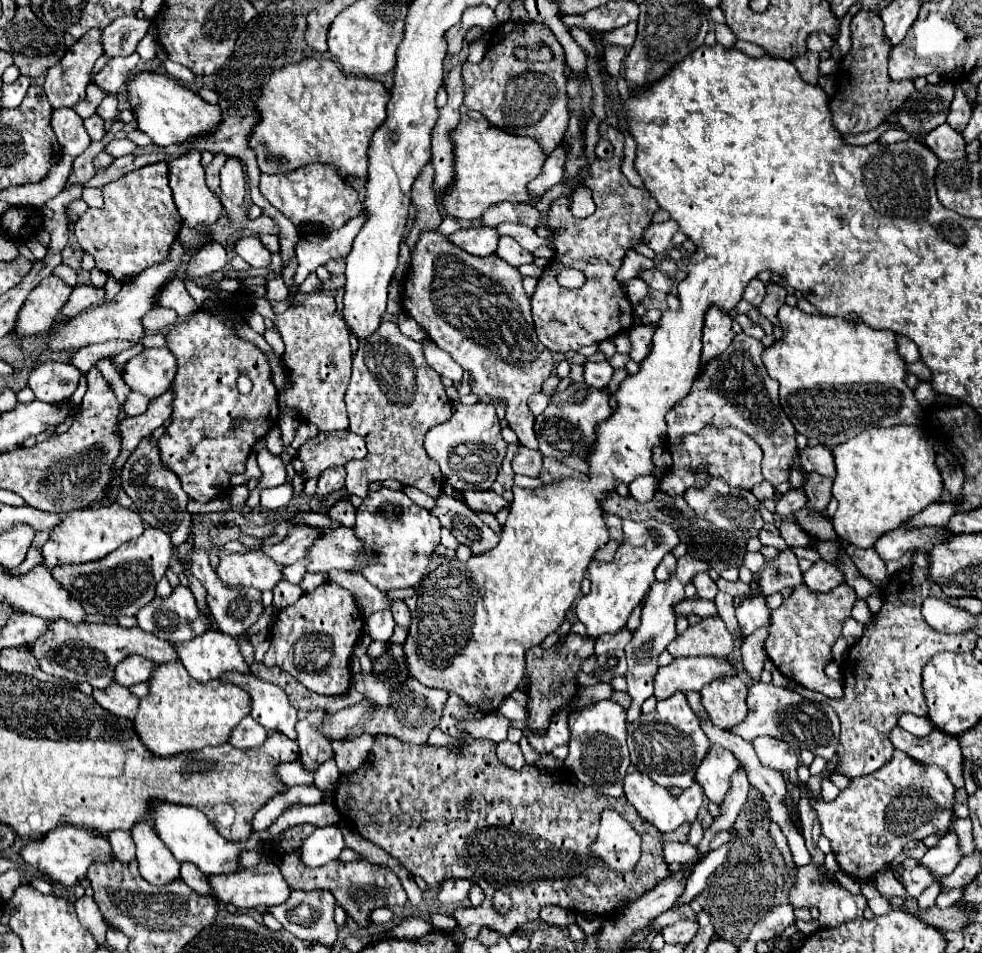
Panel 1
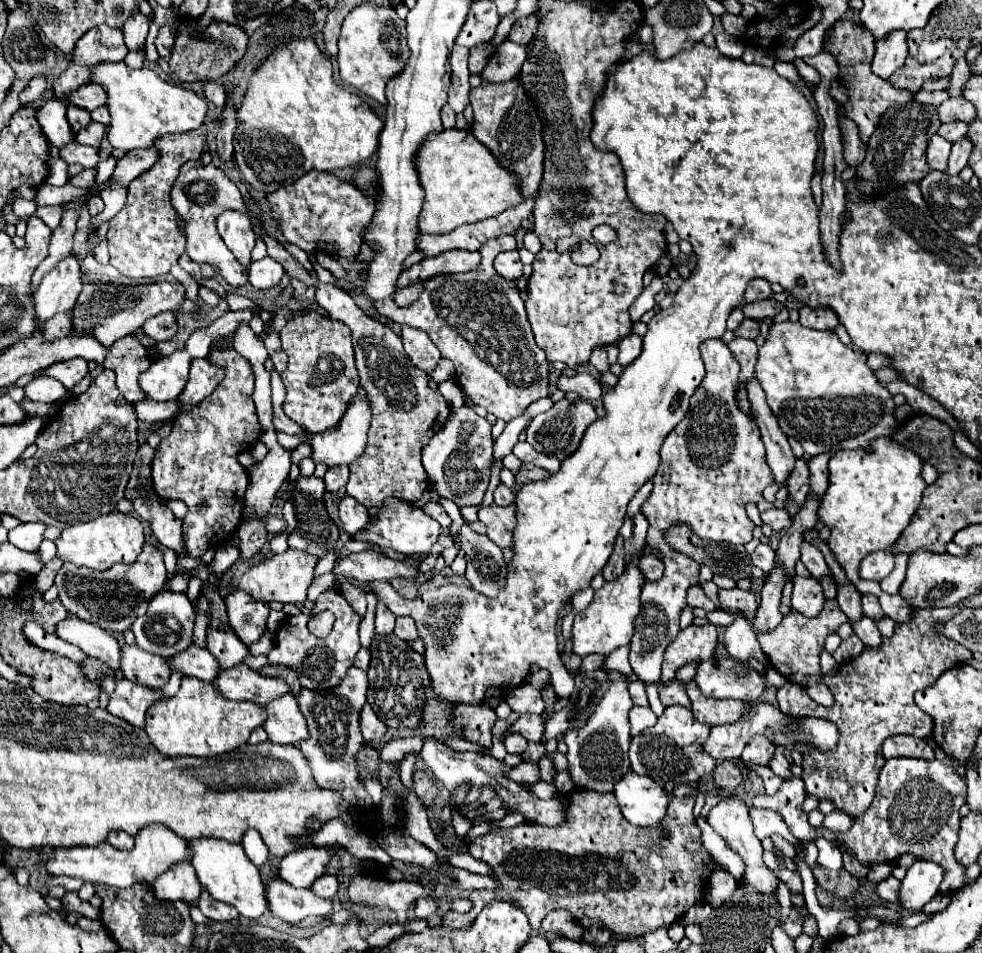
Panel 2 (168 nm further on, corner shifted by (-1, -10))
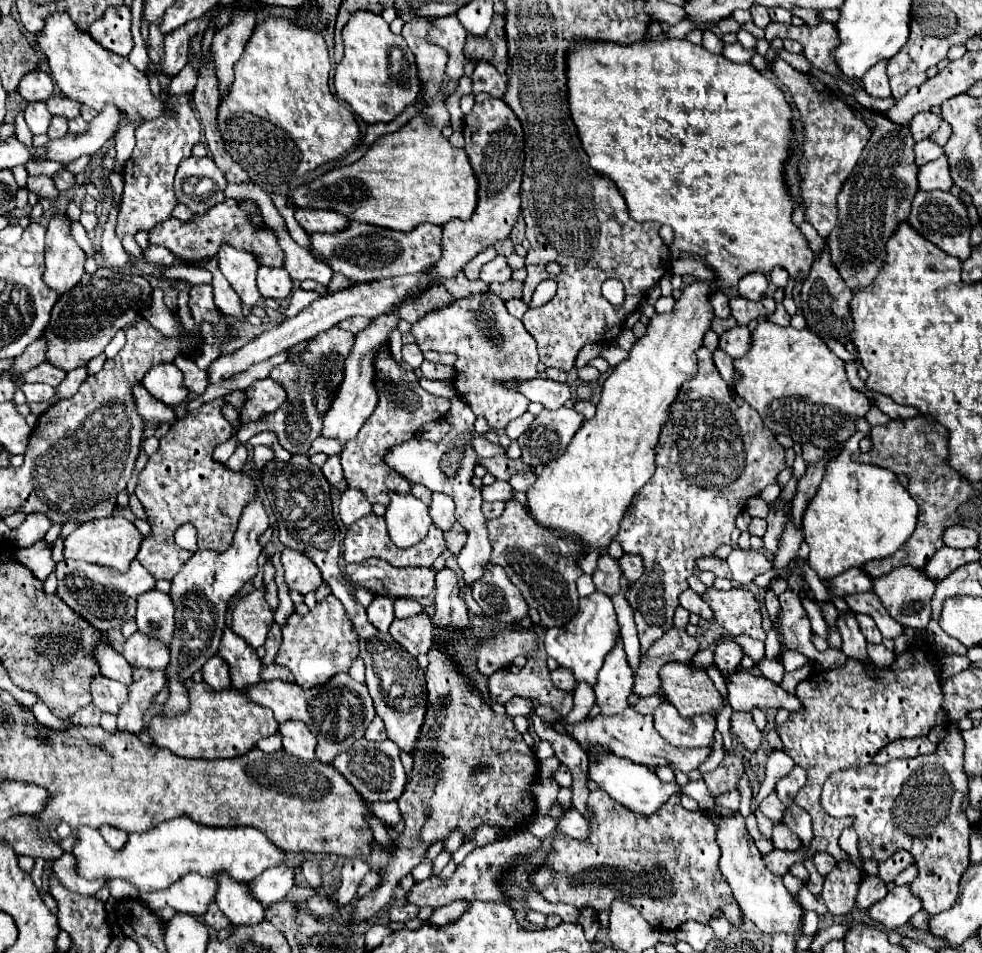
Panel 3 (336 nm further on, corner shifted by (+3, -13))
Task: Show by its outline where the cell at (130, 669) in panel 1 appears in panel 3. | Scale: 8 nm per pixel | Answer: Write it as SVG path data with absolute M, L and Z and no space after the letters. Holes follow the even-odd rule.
M135 632L125 642L125 660L129 660L131 666L143 666L143 668L157 668L165 670L169 662L169 648L161 646L161 642L153 638L145 638L145 634Z

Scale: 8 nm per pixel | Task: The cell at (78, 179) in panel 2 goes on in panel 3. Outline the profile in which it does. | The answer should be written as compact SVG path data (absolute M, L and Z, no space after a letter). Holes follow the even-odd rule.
M67 168L59 170L57 174L53 174L53 176L51 176L51 180L55 182L57 190L67 190L67 188L71 188L71 186L75 184L75 176L73 176Z

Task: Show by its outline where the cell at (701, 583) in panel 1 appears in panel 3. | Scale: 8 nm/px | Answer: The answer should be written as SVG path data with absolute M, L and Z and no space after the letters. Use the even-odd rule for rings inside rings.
M685 590L685 592L679 596L679 604L681 604L687 612L699 614L699 616L705 618L705 620L711 620L711 618L713 618L713 612L709 610L709 606L707 606L693 590Z

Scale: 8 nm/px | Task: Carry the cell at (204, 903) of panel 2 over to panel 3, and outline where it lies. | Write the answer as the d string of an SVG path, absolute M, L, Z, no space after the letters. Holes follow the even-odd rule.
M215 904L209 906L207 914L203 916L203 922L205 922L209 928L213 928L213 930L223 930L223 928L227 928L227 926L231 924L229 918L225 918L225 914L221 914L221 910L217 910Z

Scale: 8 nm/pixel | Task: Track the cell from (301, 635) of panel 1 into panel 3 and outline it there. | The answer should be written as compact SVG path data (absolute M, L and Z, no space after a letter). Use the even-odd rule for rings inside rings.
M329 594L305 616L293 614L289 618L289 624L283 628L283 642L275 662L287 666L301 688L313 688L325 684L339 672L349 672L357 654L357 634L353 632L353 626L349 624L341 602L333 594Z

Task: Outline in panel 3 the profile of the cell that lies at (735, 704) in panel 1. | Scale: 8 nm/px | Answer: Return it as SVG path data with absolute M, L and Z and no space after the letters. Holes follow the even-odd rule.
M669 662L661 668L661 692L667 702L685 718L695 714L717 714L723 698L705 670L693 668L691 662Z

